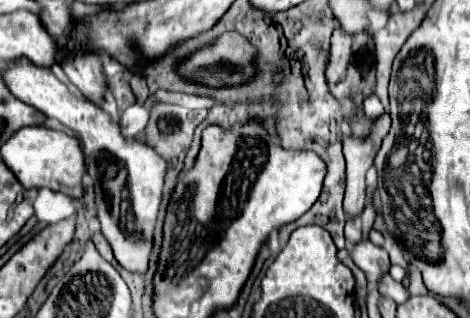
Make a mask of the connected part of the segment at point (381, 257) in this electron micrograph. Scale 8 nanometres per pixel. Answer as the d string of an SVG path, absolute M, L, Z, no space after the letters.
M360 241L358 245L354 245L352 259L366 273L368 283L378 283L390 269L388 253L382 247L372 245L370 241Z

